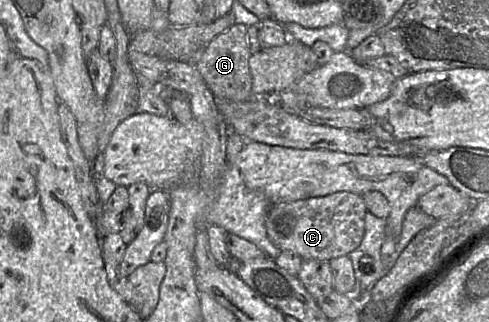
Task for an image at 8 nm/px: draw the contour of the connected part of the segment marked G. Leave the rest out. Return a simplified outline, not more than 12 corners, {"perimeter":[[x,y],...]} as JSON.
{"perimeter":[[245,24],[199,53],[195,66],[217,100],[252,95]]}

